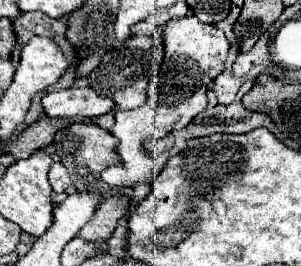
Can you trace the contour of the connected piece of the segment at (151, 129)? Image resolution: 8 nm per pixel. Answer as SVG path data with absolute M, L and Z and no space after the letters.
M185 16L179 20L169 20L163 26L163 48L165 58L161 64L163 80L159 88L149 88L147 100L137 110L121 110L121 130L119 130L119 110L115 112L113 136L119 138L117 154L121 166L111 166L103 170L103 180L109 186L125 188L133 186L137 180L147 180L153 160L141 146L145 138L163 138L173 130L185 128L205 106L207 106L207 86L223 70L223 62L229 50L229 40L213 24L201 24L195 16Z

